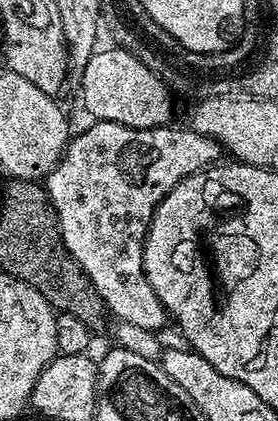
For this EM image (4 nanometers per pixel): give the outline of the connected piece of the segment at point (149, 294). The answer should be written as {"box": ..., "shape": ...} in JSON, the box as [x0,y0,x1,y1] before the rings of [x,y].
{"box":[45,120,221,333],"shape":[[[96,120],[88,123],[88,125],[88,128],[80,136],[72,135],[68,139],[67,148],[63,151],[62,158],[57,162],[54,170],[45,177],[47,197],[50,198],[51,205],[55,207],[55,217],[59,219],[59,233],[63,239],[63,245],[67,247],[67,253],[77,261],[79,269],[87,275],[89,282],[97,290],[97,294],[103,300],[104,309],[110,315],[112,312],[116,316],[114,318],[116,321],[128,324],[129,326],[141,326],[145,330],[158,333],[160,331],[159,328],[163,328],[166,324],[169,324],[169,317],[165,306],[161,306],[161,298],[157,298],[157,294],[153,294],[153,286],[149,286],[149,282],[145,278],[145,270],[143,269],[143,243],[147,237],[147,231],[151,225],[153,214],[157,210],[159,203],[165,198],[165,194],[169,194],[169,190],[173,190],[173,186],[177,186],[177,182],[189,178],[189,174],[200,172],[202,168],[209,168],[212,164],[220,163],[221,149],[219,143],[205,134],[197,134],[189,126],[183,126],[183,128],[175,128],[176,126],[130,128],[129,126],[121,126],[117,122],[105,122],[104,120]]]}

